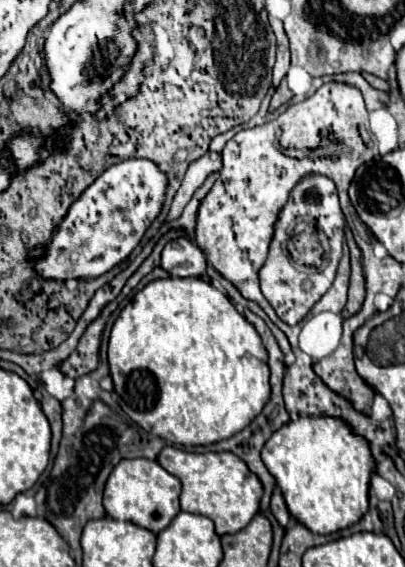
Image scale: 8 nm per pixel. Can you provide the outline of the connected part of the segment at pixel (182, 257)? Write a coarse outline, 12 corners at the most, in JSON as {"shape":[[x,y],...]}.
{"shape":[[189,237],[165,245],[161,267],[171,277],[199,277],[203,251]]}

